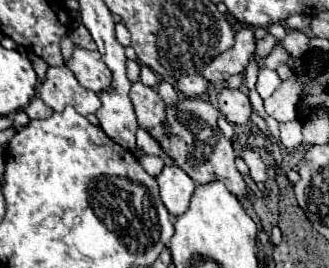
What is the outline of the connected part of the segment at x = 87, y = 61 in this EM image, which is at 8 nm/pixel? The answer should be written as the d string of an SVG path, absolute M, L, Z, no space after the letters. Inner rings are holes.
M76 44L74 50L72 50L70 60L66 62L66 66L74 72L76 80L82 86L94 90L96 94L102 92L102 90L106 90L106 88L110 88L112 74L106 68L106 64L102 62L102 58L100 58L98 52L86 50L86 48L82 48L82 46Z

